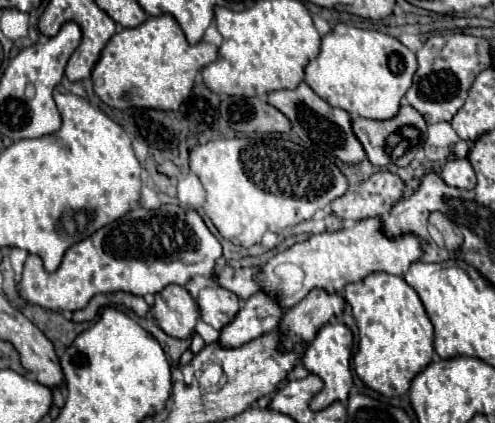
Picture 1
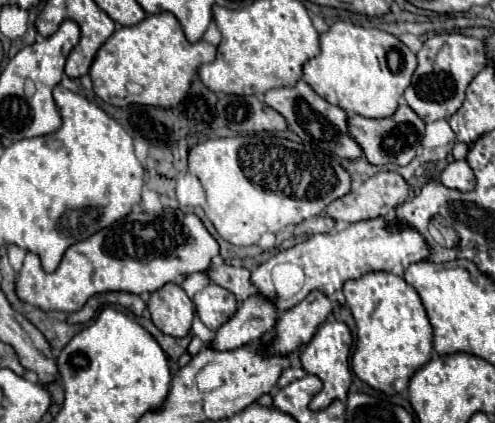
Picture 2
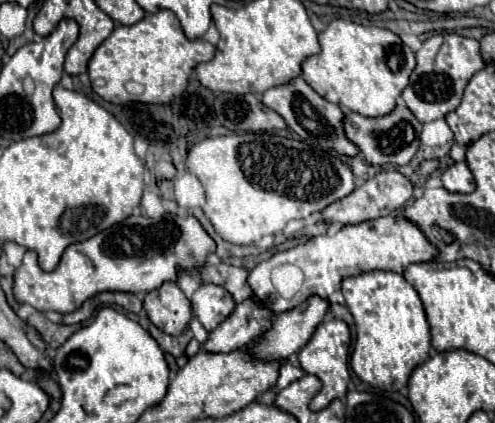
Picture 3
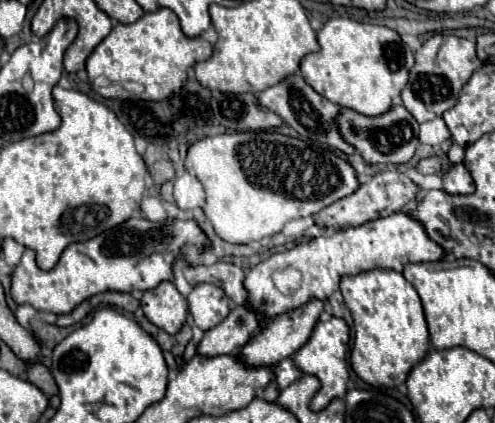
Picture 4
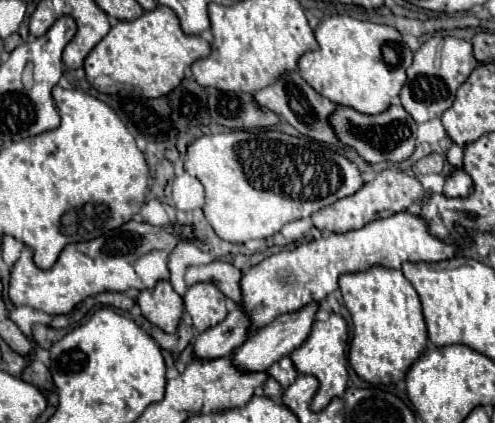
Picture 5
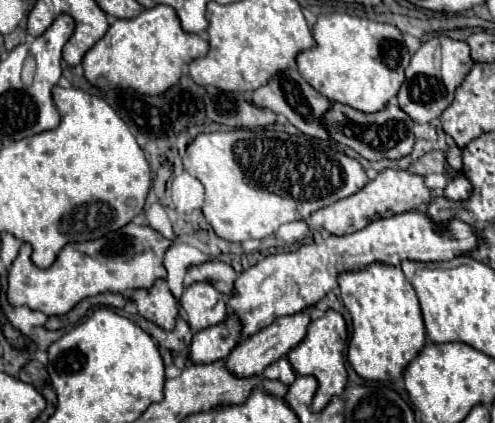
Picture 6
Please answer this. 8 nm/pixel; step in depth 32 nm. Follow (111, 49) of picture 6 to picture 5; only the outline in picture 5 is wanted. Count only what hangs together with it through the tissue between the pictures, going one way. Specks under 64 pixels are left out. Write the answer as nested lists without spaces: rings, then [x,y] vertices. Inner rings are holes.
[[[160,6],[156,10],[144,12],[132,22],[116,22],[112,30],[86,56],[84,70],[88,82],[100,94],[162,98],[180,86],[186,66],[206,58],[208,54],[210,44],[200,36],[184,34],[178,16],[170,8]]]

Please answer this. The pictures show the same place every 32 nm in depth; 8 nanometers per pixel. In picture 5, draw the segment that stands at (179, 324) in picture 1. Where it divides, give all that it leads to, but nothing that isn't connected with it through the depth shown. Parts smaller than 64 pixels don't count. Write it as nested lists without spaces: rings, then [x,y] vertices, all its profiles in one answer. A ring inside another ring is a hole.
[[[162,280],[152,290],[142,290],[138,296],[138,306],[142,314],[158,328],[168,334],[178,330],[184,314],[184,298],[174,292],[170,282]]]

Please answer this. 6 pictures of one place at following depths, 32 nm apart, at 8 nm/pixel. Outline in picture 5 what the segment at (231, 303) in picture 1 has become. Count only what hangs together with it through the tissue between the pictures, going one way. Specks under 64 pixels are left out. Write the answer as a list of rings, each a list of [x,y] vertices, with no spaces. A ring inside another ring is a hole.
[[[194,284],[184,294],[186,312],[192,316],[192,324],[196,330],[204,332],[216,324],[220,324],[228,314],[228,298],[214,284]]]

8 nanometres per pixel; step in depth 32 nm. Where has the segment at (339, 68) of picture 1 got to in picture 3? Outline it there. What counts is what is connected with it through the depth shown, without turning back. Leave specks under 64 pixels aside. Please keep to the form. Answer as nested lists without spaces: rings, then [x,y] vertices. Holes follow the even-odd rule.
[[[334,20],[320,38],[320,54],[302,64],[302,78],[328,102],[338,104],[344,112],[356,112],[368,118],[386,116],[396,108],[396,98],[408,86],[416,66],[414,52],[390,30],[360,26],[348,20]]]

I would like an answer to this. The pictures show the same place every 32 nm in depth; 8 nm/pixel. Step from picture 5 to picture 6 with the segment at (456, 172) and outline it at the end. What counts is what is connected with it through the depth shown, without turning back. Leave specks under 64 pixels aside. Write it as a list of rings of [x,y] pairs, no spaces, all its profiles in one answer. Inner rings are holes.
[[[462,172],[456,174],[448,182],[448,186],[444,188],[444,196],[450,198],[450,200],[466,200],[470,196],[470,192],[472,192],[472,184],[470,184],[470,180]]]

